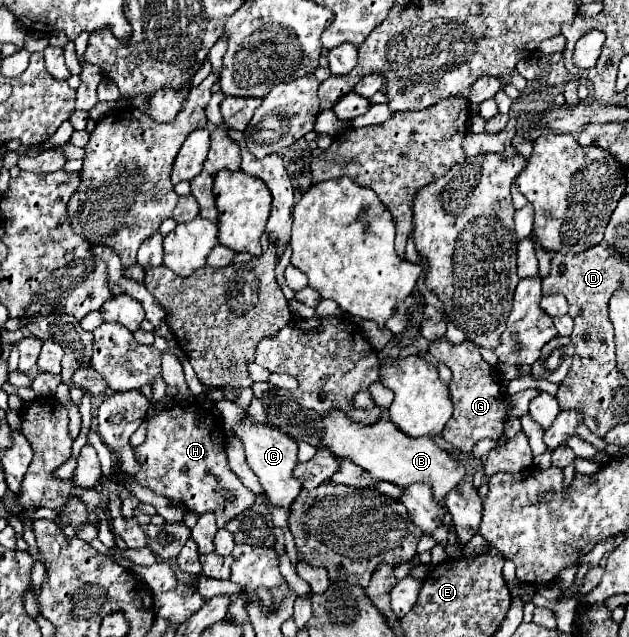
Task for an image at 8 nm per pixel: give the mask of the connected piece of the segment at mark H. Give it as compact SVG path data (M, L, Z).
M174 401L166 412L154 416L148 424L144 444L136 446L136 458L142 470L136 480L152 492L186 506L190 512L216 514L216 526L224 528L232 518L250 508L256 496L232 474L226 455L226 434L216 416L196 404Z

